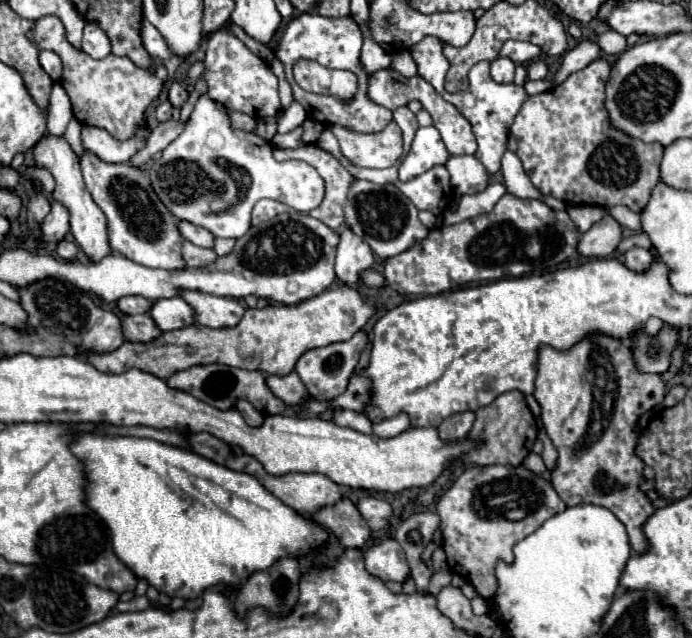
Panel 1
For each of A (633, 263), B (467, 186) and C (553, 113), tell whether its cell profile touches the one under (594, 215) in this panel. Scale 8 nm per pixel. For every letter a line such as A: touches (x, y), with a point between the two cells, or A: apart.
A: apart
B: apart
C: touches (588, 205)

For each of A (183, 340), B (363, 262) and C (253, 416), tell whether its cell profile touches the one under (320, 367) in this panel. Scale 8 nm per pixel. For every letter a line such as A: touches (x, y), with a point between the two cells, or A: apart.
A: touches (323, 346)
B: apart
C: apart

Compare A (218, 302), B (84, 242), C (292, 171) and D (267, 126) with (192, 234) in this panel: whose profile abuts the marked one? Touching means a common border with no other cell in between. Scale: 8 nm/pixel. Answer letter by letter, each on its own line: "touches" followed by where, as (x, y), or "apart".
A: apart
B: apart
C: touches (198, 225)
D: apart

